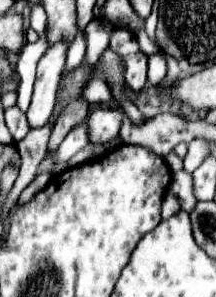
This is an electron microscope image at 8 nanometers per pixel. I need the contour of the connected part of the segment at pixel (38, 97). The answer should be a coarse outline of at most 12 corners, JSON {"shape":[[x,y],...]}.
{"shape":[[56,43],[38,63],[32,129],[44,127],[54,111],[58,79],[68,45]]}

